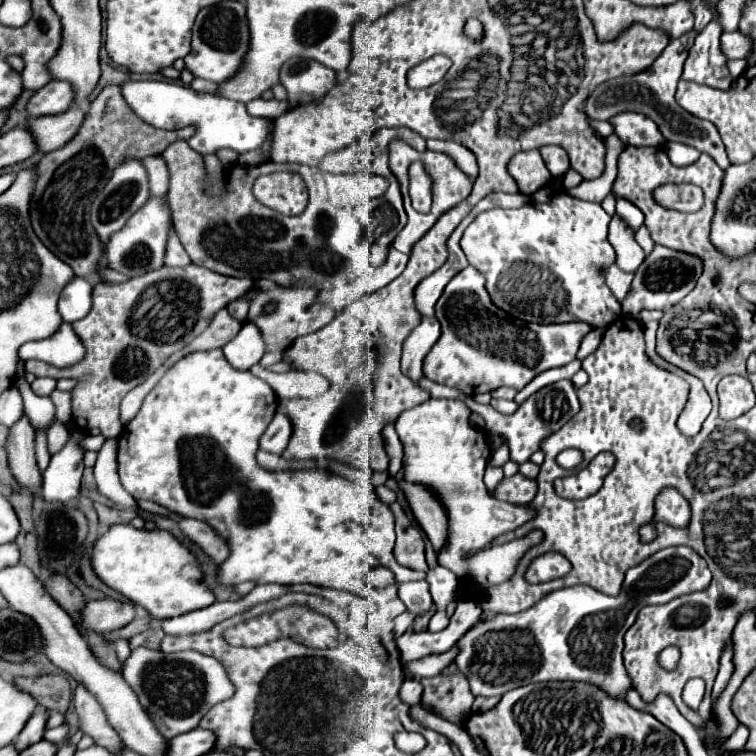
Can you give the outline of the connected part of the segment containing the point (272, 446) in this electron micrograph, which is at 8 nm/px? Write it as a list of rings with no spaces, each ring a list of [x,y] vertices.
[[[276,412],[270,426],[266,428],[266,432],[260,438],[260,448],[268,450],[272,454],[282,454],[288,440],[292,436],[292,422],[286,414]]]

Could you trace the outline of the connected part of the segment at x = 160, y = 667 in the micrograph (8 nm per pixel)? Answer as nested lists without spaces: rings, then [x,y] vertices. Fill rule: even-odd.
[[[134,648],[122,666],[122,676],[136,692],[156,728],[168,740],[194,730],[208,708],[234,694],[234,684],[230,682],[224,666],[216,658],[196,650],[164,654],[160,650]]]

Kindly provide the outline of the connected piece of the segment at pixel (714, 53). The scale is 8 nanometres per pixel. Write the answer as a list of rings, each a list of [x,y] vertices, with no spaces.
[[[714,18],[694,41],[684,63],[684,80],[706,84],[720,90],[730,90],[734,78],[728,70],[728,58],[720,50],[722,24]]]

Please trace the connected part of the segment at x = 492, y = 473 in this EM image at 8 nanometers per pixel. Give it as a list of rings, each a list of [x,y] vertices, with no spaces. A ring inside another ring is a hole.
[[[488,466],[486,476],[484,476],[486,488],[488,488],[488,490],[494,490],[494,488],[496,488],[496,484],[500,484],[500,480],[502,480],[502,478],[504,478],[502,466]]]

